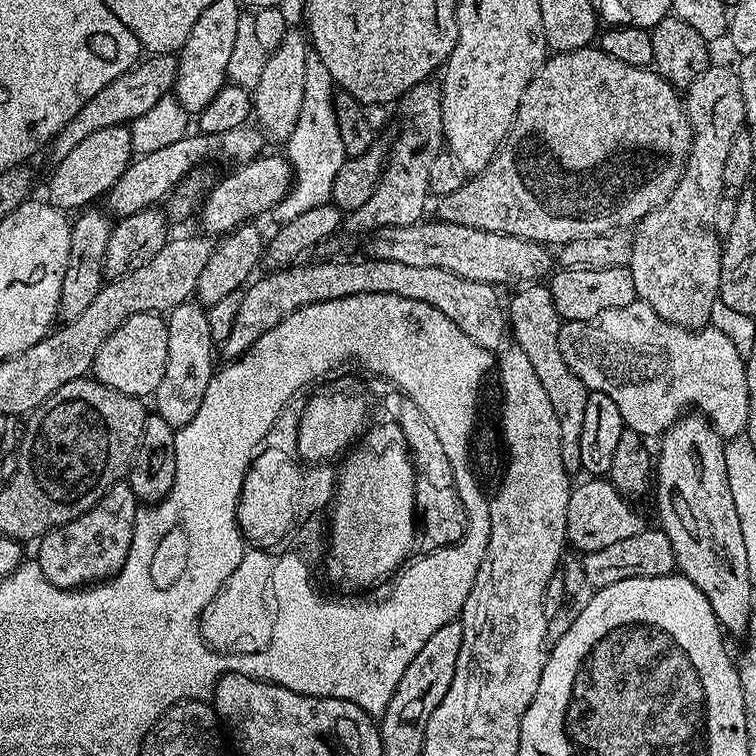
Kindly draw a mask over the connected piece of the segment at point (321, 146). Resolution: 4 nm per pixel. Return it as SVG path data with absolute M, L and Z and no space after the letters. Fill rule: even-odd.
M309 58L306 62L306 87L302 90L302 114L298 114L298 126L294 126L294 134L290 134L286 142L286 159L292 165L292 189L286 194L286 198L282 198L282 202L278 202L275 209L277 213L305 212L331 201L334 178L346 159L342 134L336 124L336 108L333 101L332 76L320 60Z

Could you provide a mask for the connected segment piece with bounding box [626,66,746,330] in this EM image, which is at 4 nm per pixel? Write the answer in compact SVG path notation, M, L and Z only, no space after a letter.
M708 67L688 85L682 99L689 120L694 122L692 152L684 168L684 177L680 179L678 186L661 208L655 208L646 219L635 225L632 260L626 267L632 272L637 297L646 301L654 310L654 314L658 314L674 326L699 330L709 327L714 306L720 300L722 237L714 228L714 212L718 210L719 200L726 192L722 169L726 166L730 142L734 142L734 138L746 124L742 86L737 69Z

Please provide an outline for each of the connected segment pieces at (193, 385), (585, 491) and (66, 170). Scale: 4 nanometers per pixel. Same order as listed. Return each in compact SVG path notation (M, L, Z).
M199 303L180 304L167 313L166 323L166 374L162 374L162 382L158 382L158 390L154 393L154 412L155 415L166 418L166 422L170 422L170 426L178 430L186 426L186 422L190 422L190 418L198 414L198 406L202 406L206 386L210 386L214 371L214 341L210 334L207 311Z
M588 478L585 484L576 484L570 494L566 510L568 544L576 547L580 554L602 550L613 542L622 542L622 538L634 538L634 534L643 532L646 521L631 508L629 501L607 478Z
M125 125L106 126L106 130L97 130L95 134L90 134L90 138L82 138L82 142L78 142L78 146L74 146L66 158L55 161L56 169L48 180L47 199L61 210L87 209L97 203L100 195L101 199L112 191L114 182L122 178L133 159L132 134Z

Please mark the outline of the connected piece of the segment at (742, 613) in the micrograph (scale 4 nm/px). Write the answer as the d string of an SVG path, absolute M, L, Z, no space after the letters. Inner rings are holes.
M685 414L681 416L675 424L670 425L670 427L668 427L668 429L663 432L663 434L659 437L658 443L660 443L660 452L658 448L658 455L654 460L654 493L656 492L656 508L658 511L660 511L660 521L658 521L658 524L663 532L670 538L670 546L674 546L674 554L676 555L676 567L678 569L679 575L687 578L687 580L689 580L694 586L698 586L698 590L702 590L702 594L706 594L706 598L710 602L710 610L714 610L716 621L720 623L721 629L723 629L725 633L731 634L731 632L733 632L734 635L743 637L748 631L748 623L754 614L754 608L752 608L752 588L754 588L754 582L750 578L750 566L746 562L746 542L742 542L742 526L738 522L738 510L734 510L734 498L730 494L730 482L726 478L726 454L724 453L725 441L721 438L720 435L717 434L717 432L714 431L712 428L712 421L709 420L707 416L703 414Z

